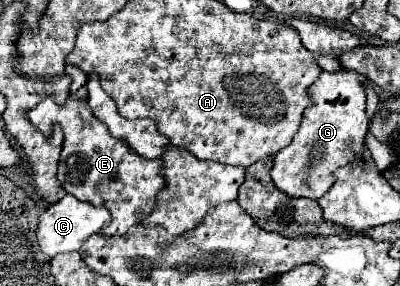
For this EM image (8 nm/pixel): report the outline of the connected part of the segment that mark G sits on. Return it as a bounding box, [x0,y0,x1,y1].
[272,71,368,199]

